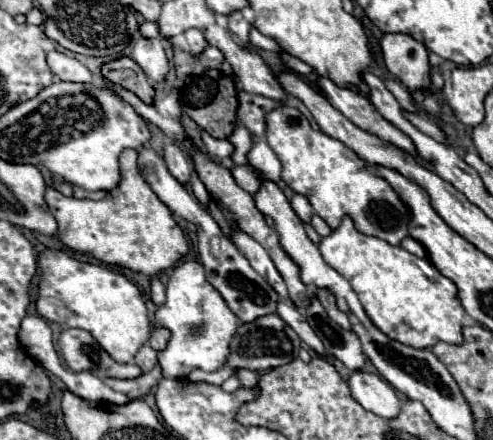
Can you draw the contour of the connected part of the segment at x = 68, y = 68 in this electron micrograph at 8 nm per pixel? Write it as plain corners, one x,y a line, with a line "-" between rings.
49,51
47,53
47,63
51,71
61,79
61,81
77,81
77,83
91,83
91,71
79,63
75,57
67,57
59,51

